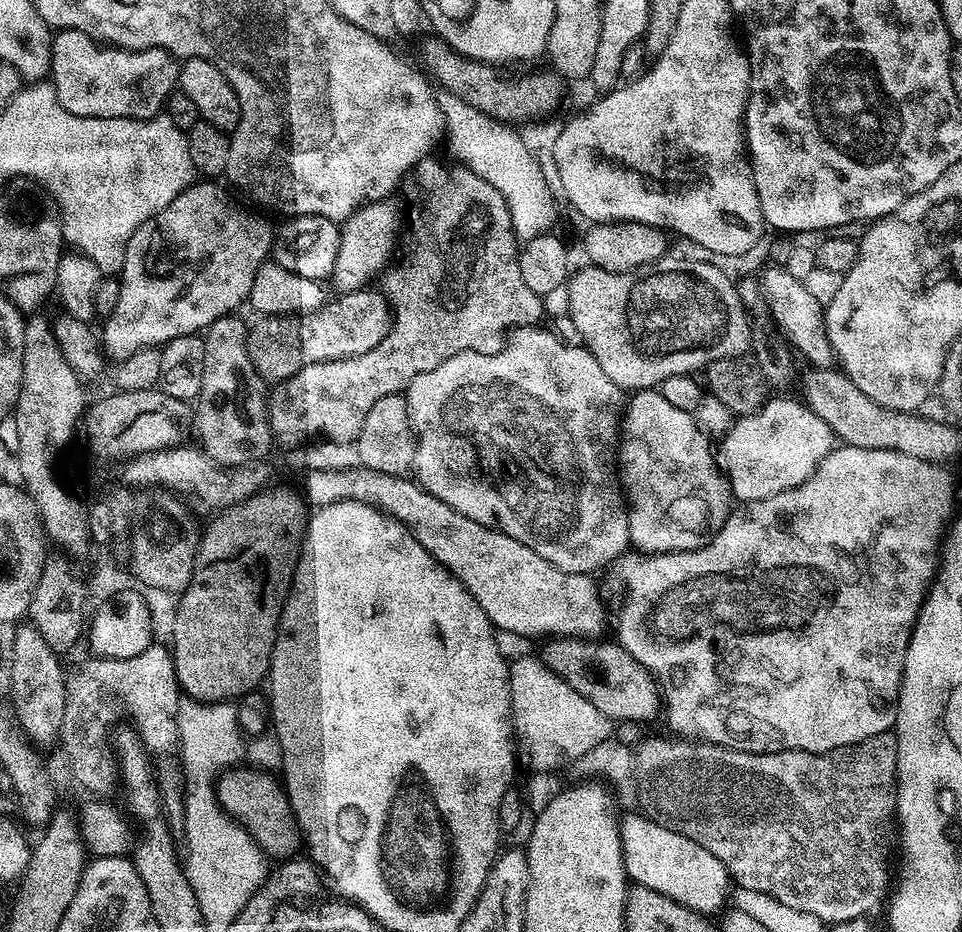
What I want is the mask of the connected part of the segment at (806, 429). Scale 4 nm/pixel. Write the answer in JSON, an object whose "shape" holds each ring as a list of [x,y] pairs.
{"shape":[[[788,398],[769,399],[755,416],[739,417],[733,423],[731,430],[724,433],[719,441],[716,463],[720,465],[720,471],[728,480],[728,486],[732,489],[733,497],[737,501],[765,500],[782,490],[790,490],[798,486],[834,447],[834,437],[830,426],[826,426],[826,422],[818,418],[818,414],[814,414],[807,404],[799,399],[796,399],[797,401],[784,399]]]}

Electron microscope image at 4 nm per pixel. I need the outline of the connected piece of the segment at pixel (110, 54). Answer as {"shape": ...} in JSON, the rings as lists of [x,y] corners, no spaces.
{"shape":[[[73,28],[57,31],[52,38],[52,71],[50,83],[62,107],[72,114],[90,118],[122,118],[146,120],[165,107],[168,95],[178,84],[178,60],[161,48],[131,51],[105,46]]]}

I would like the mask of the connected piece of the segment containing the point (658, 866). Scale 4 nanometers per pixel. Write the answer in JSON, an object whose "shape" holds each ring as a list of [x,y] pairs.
{"shape":[[[643,814],[628,816],[624,821],[621,819],[618,829],[620,849],[624,852],[624,871],[633,885],[658,890],[658,894],[666,894],[666,898],[674,898],[674,902],[701,914],[710,914],[721,906],[724,895],[728,892],[730,877],[722,862],[718,862],[718,858],[714,858],[710,850],[698,846],[698,842],[690,842],[690,838],[654,822]]]}

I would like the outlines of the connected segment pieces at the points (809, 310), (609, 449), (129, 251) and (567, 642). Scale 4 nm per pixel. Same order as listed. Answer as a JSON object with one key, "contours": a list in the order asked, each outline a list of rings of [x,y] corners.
{"contours":[[[[768,266],[762,275],[763,295],[766,297],[767,307],[772,310],[772,318],[781,328],[783,339],[797,353],[800,352],[809,360],[812,368],[830,368],[837,363],[836,351],[828,337],[824,325],[825,305],[820,304],[804,285],[804,281],[794,278],[787,267]]],[[[544,326],[513,328],[507,333],[502,350],[494,354],[454,354],[454,358],[446,358],[442,366],[434,366],[434,370],[418,374],[418,378],[410,382],[406,395],[412,428],[416,431],[414,476],[420,487],[434,494],[434,498],[446,502],[446,506],[458,510],[458,514],[487,528],[497,528],[502,534],[510,534],[510,538],[518,538],[522,546],[530,546],[534,554],[542,554],[542,558],[558,566],[558,570],[596,574],[599,568],[604,568],[607,564],[615,565],[625,555],[623,552],[630,548],[628,505],[622,491],[617,464],[620,425],[626,407],[626,396],[621,388],[610,382],[610,378],[606,378],[602,366],[598,366],[598,358],[594,358],[594,354],[590,354],[587,348],[576,344],[563,344],[554,333],[547,332]]],[[[193,182],[189,188],[182,190],[182,194],[178,194],[178,198],[174,198],[174,202],[170,202],[170,206],[166,206],[166,210],[154,214],[154,218],[142,222],[142,226],[138,226],[138,230],[134,230],[134,234],[126,246],[124,268],[118,274],[120,282],[118,306],[114,306],[114,310],[103,321],[104,336],[102,332],[102,348],[108,356],[109,354],[113,356],[113,361],[119,362],[130,358],[130,354],[138,354],[138,350],[142,350],[143,348],[166,345],[174,338],[194,336],[203,333],[216,319],[233,315],[237,311],[235,308],[240,303],[243,305],[247,301],[248,295],[250,294],[250,286],[254,282],[254,274],[269,259],[274,243],[274,232],[271,227],[268,229],[268,224],[262,217],[255,216],[254,213],[247,212],[244,208],[239,208],[216,184],[219,183]]],[[[552,638],[545,643],[548,645],[544,648],[542,659],[544,665],[551,672],[558,674],[570,686],[574,686],[574,690],[578,690],[578,694],[582,694],[582,698],[586,698],[586,702],[598,706],[598,710],[602,710],[602,714],[606,714],[609,720],[613,722],[619,722],[619,720],[652,720],[659,712],[661,715],[662,689],[657,684],[655,676],[646,670],[646,666],[642,666],[642,662],[638,662],[631,656],[619,642],[600,643],[604,642],[589,642],[584,638]]]]}

